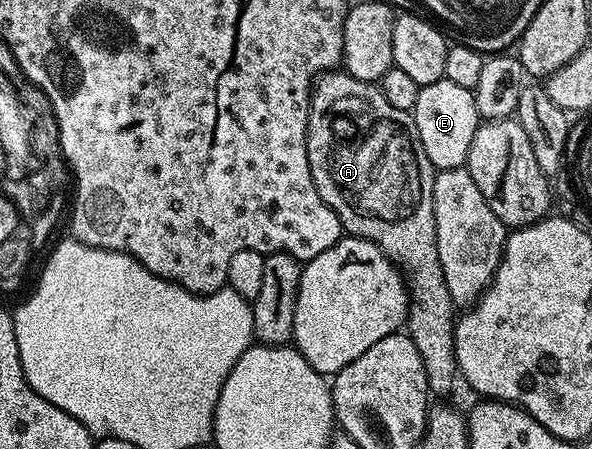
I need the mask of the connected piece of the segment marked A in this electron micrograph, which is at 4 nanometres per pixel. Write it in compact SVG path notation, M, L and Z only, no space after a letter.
M328 71L315 78L311 90L311 110L307 116L307 162L313 175L313 183L325 199L325 203L339 216L344 234L360 237L377 247L399 266L409 294L406 332L413 339L417 351L421 351L421 363L425 363L427 388L439 399L455 385L459 364L455 358L455 323L457 307L445 287L445 275L439 266L437 255L437 227L435 226L435 200L433 183L437 172L421 147L421 135L417 135L417 123L408 110L393 107L385 99L378 84L353 79L346 71Z

